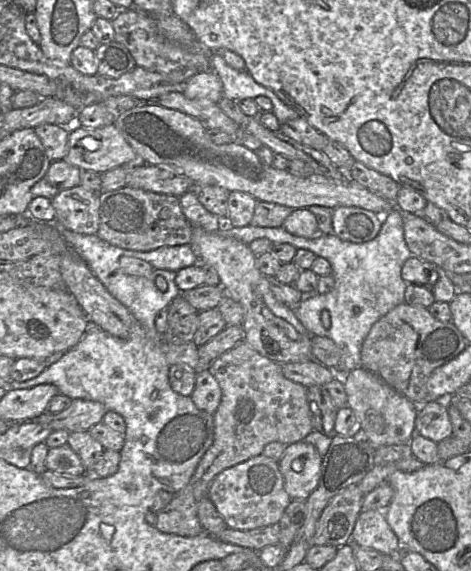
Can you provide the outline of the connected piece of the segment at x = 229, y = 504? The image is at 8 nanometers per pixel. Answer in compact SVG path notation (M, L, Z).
M263 454L220 472L210 484L208 498L227 526L237 530L253 530L277 524L292 501L284 488L279 461Z

